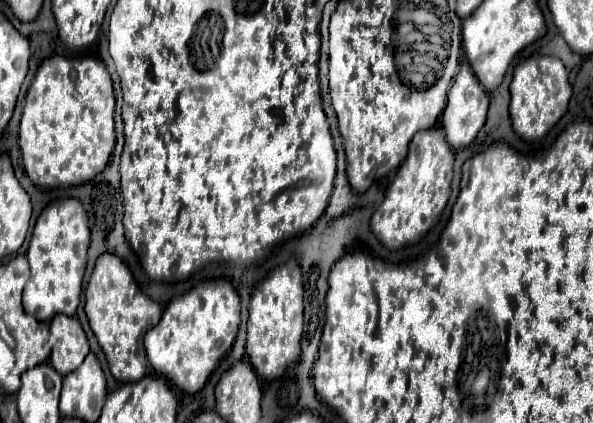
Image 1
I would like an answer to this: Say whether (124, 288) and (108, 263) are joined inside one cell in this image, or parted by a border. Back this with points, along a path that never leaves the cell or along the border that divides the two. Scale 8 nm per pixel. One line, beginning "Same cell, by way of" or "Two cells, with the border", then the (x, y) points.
Same cell, by way of (116, 276)

